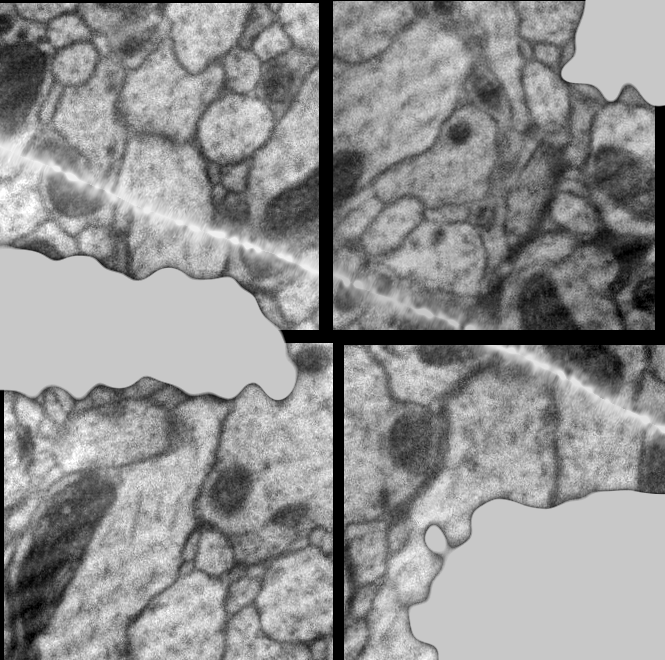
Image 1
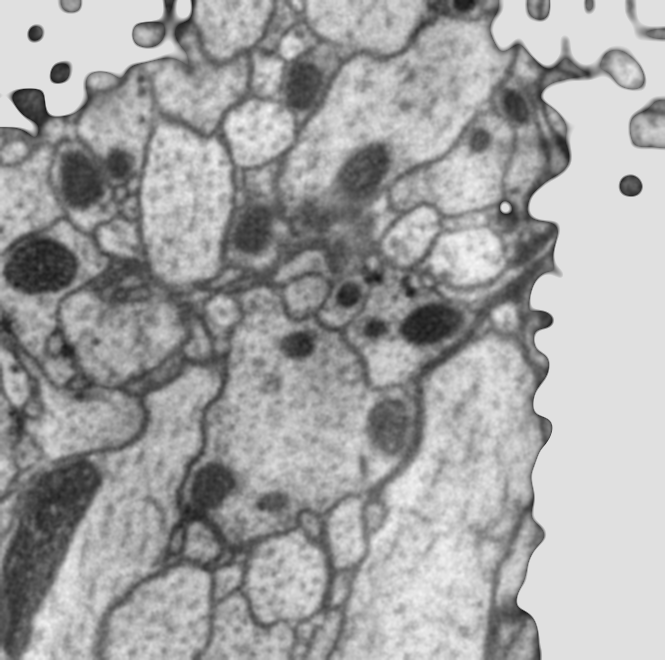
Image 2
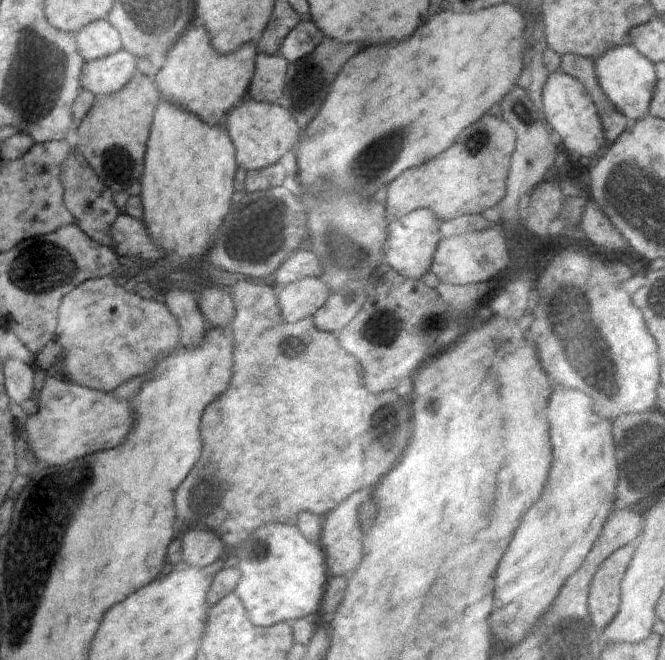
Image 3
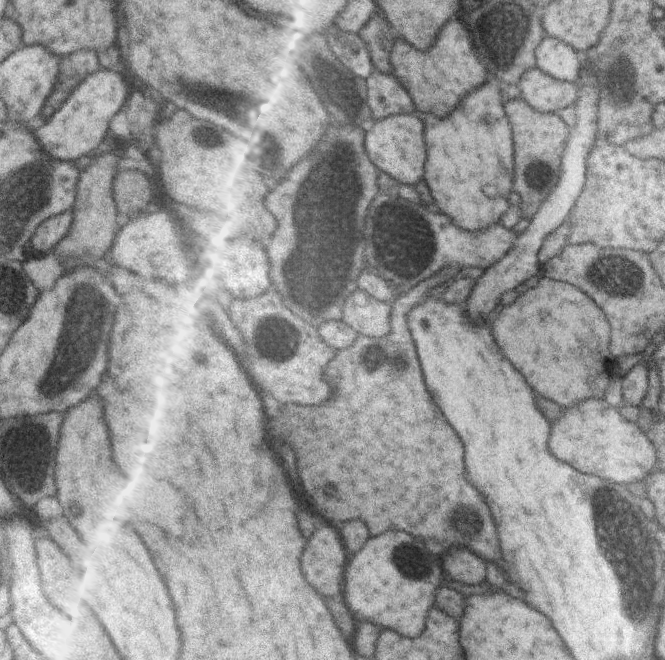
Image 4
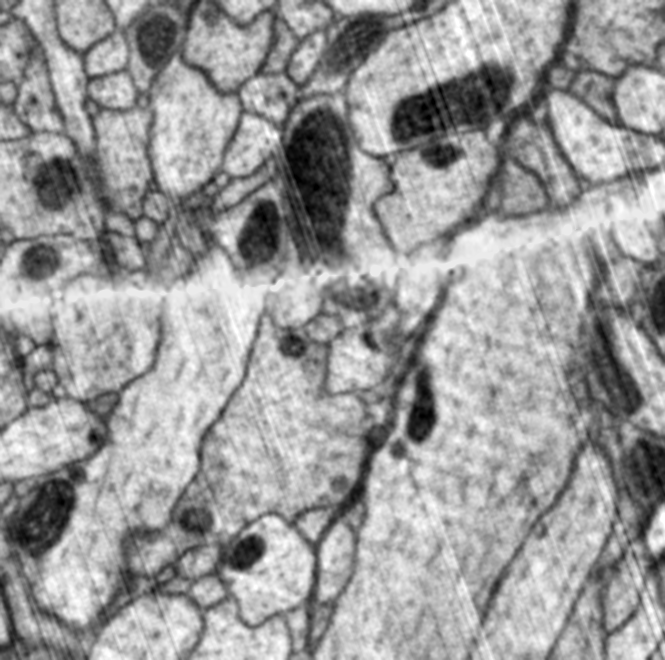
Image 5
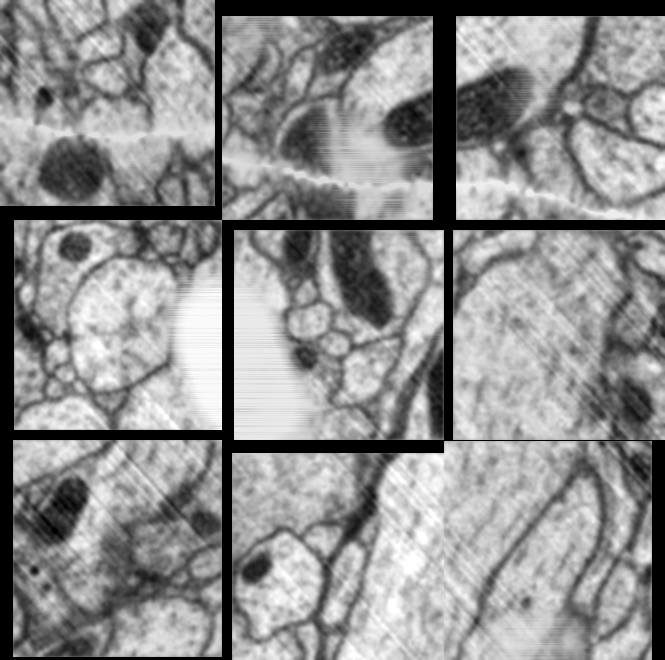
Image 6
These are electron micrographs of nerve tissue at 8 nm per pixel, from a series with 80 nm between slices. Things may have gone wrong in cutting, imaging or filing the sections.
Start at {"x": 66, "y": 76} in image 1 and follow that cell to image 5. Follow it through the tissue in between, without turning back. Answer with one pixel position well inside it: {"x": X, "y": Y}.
{"x": 119, "y": 92}

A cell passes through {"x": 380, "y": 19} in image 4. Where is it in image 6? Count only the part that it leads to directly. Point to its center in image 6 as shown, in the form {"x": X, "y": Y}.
{"x": 272, "y": 65}

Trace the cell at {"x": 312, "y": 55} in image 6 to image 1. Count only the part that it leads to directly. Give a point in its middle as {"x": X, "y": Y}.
{"x": 272, "y": 43}

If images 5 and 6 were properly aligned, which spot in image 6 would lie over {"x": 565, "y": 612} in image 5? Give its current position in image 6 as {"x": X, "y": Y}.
{"x": 555, "y": 615}

